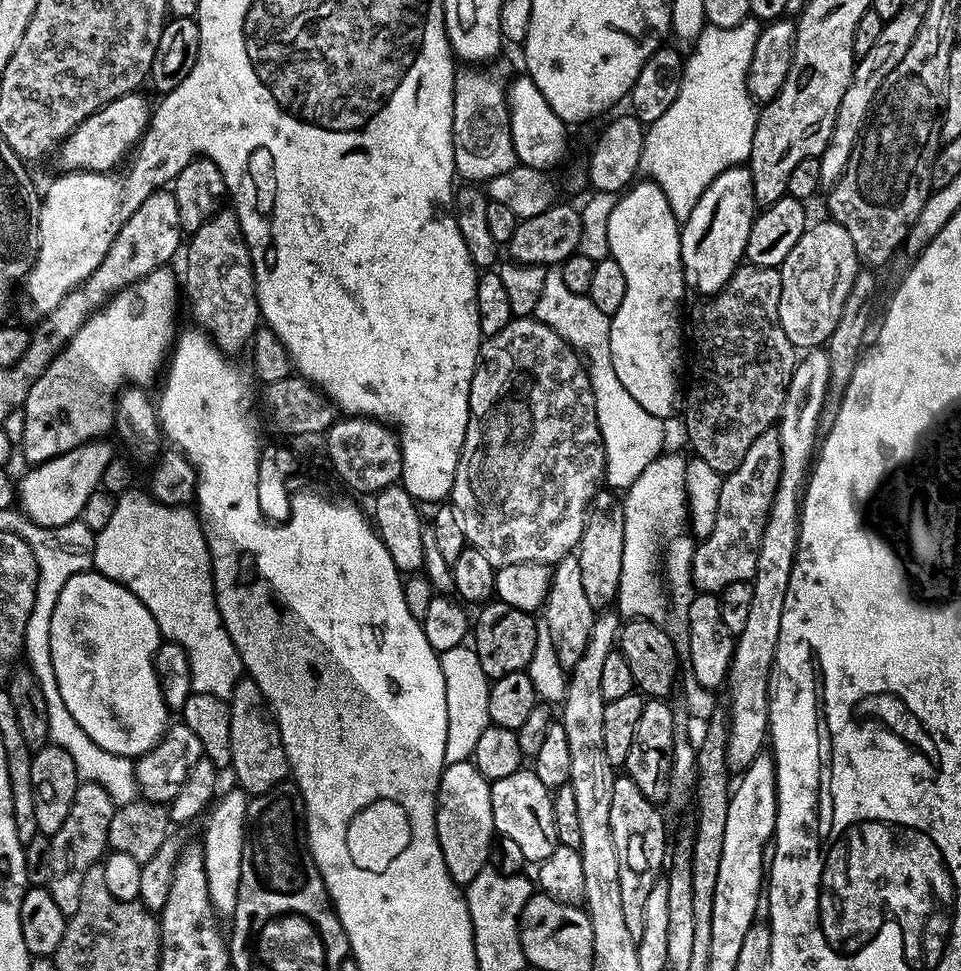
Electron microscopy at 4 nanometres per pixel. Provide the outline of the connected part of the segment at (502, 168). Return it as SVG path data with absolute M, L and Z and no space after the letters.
M468 66L457 71L456 85L454 86L454 126L452 127L452 141L454 142L454 162L456 163L457 177L463 178L468 182L486 182L490 178L494 178L498 174L506 174L506 170L516 167L518 161L516 159L516 151L514 150L514 142L510 134L510 114L508 113L508 89L506 87L506 80L503 80L496 72L479 72L481 69L476 66Z

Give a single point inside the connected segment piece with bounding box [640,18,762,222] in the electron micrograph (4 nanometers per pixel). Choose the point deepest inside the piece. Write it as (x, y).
(710, 127)

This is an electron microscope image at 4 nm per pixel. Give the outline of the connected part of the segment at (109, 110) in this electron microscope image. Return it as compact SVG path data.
M137 90L102 106L90 118L86 118L60 144L61 169L64 172L111 172L124 155L135 149L140 143L140 137L148 129L152 118L153 105L143 96L143 91Z

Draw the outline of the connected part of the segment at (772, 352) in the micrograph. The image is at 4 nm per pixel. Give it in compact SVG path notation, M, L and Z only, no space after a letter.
M745 263L737 268L736 272L730 278L730 282L726 282L726 286L715 296L707 297L703 301L704 305L700 308L700 313L696 316L696 321L692 324L692 332L690 328L690 340L696 343L696 365L692 368L692 385L687 385L686 399L682 404L682 417L684 416L684 428L688 431L688 440L692 443L692 448L697 457L702 462L721 474L727 474L735 470L742 462L742 458L746 458L746 450L750 450L750 446L754 446L754 438L758 438L762 433L769 431L779 421L780 411L784 405L784 399L788 393L790 386L790 378L794 374L798 363L798 350L790 342L790 338L786 338L786 330L782 330L780 319L778 318L778 298L782 298L782 278L780 277L779 268L759 268L753 264Z

